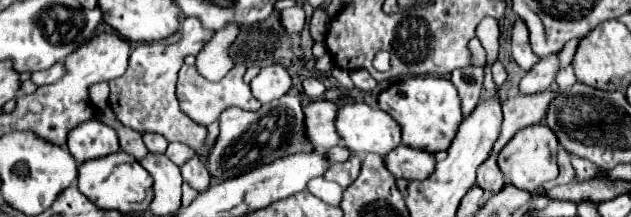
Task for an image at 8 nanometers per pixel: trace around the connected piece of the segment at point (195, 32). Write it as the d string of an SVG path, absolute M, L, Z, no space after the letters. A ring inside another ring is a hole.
M186 18L182 24L182 40L178 44L164 46L162 42L140 42L130 54L130 66L126 74L110 82L110 106L124 126L130 126L138 132L158 132L166 136L168 142L182 142L196 150L204 164L212 148L206 144L208 130L192 122L178 108L176 76L182 66L182 58L188 54L198 54L212 36L214 32L206 30L198 18Z

